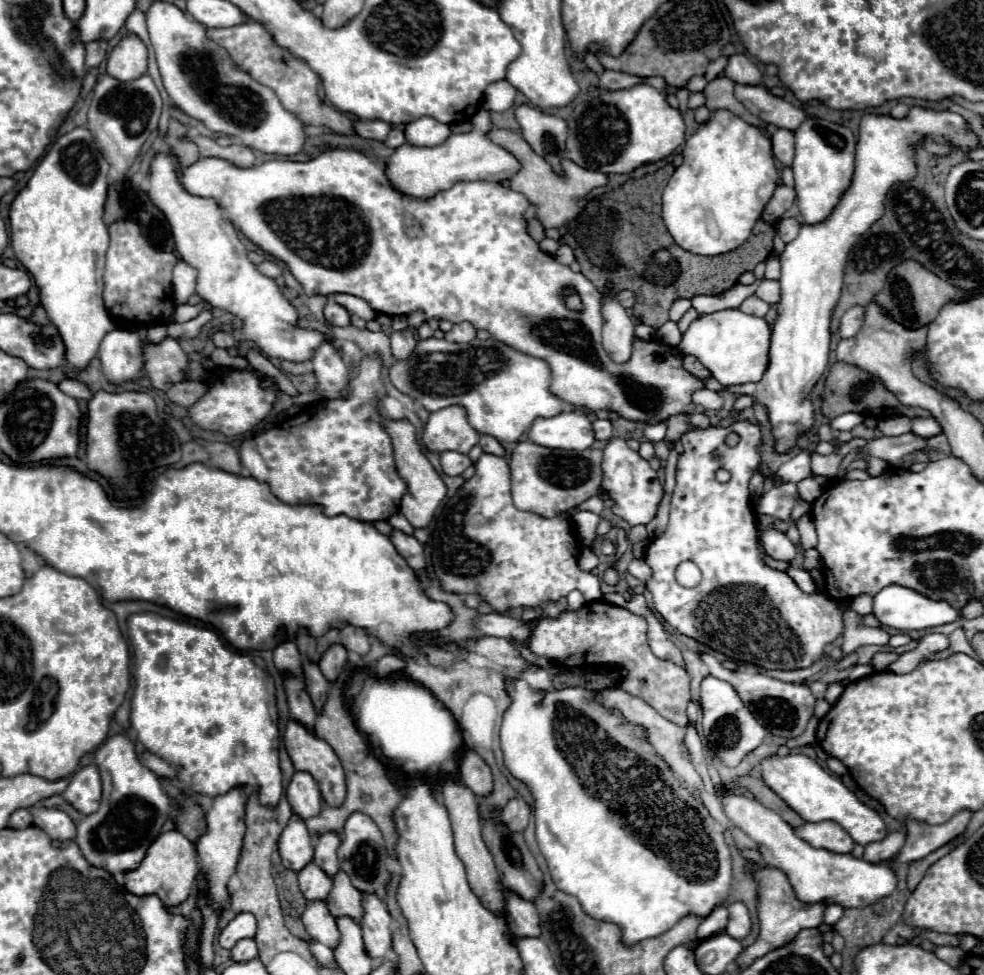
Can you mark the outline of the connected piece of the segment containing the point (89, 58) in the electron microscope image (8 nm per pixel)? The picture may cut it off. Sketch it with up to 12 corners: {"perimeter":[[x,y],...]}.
{"perimeter":[[104,40],[86,44],[86,70],[106,60]]}

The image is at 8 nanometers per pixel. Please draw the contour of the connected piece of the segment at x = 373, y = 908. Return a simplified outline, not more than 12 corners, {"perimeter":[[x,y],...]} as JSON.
{"perimeter":[[366,894],[360,926],[372,958],[392,948],[392,918],[386,904]]}

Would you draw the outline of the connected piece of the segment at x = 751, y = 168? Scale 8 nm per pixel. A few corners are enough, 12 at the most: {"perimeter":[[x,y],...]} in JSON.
{"perimeter":[[730,110],[686,140],[662,194],[678,246],[742,246],[778,186]]}

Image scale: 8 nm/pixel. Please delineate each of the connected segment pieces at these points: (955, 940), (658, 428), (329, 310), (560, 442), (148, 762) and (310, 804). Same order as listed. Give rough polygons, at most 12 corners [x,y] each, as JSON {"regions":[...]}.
{"regions":[[[914,930],[936,946],[960,946],[958,936]],[[666,424],[644,428],[644,436],[652,442],[664,440]],[[326,304],[324,318],[332,326],[348,326],[348,310],[336,304]],[[582,412],[538,418],[528,438],[546,448],[586,450],[594,430]],[[150,752],[140,754],[140,762],[156,776],[176,778],[178,768]],[[296,772],[286,794],[294,816],[318,816],[318,784],[308,772]]]}

